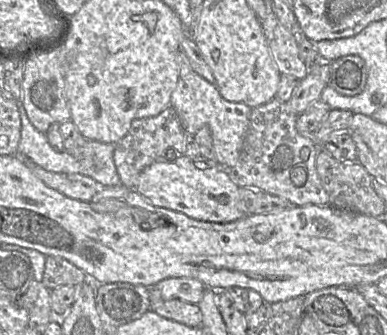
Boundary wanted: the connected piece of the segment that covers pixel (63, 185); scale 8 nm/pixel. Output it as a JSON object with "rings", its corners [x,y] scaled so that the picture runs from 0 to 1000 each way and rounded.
{"rings":[[[41,466],[106,534],[124,558],[147,567],[178,591],[196,597],[233,597],[271,555],[240,531],[202,516],[147,516],[111,504],[65,466]]]}

